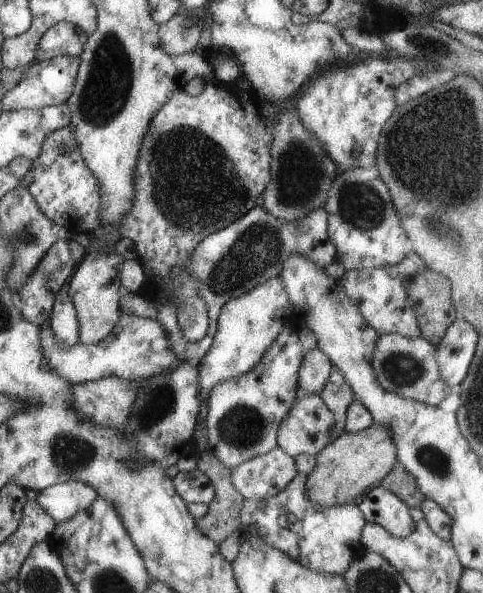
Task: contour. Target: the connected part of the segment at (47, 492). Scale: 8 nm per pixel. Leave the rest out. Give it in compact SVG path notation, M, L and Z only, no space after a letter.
M68 481L56 483L44 490L38 492L37 501L40 506L57 522L62 522L72 518L76 512L83 511L88 508L97 498L97 492L82 481Z

